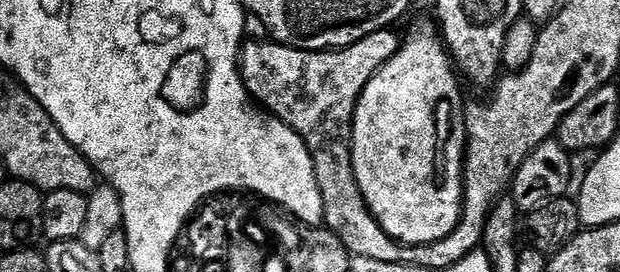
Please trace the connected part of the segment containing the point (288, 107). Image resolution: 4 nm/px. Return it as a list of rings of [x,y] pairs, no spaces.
[[[392,29],[377,31],[350,47],[325,52],[300,51],[273,40],[249,40],[242,45],[239,54],[240,79],[256,103],[263,104],[272,117],[283,121],[296,133],[321,130],[321,124],[327,128],[327,122],[337,122],[343,114],[355,112],[369,81],[400,50],[401,38],[395,33]]]

